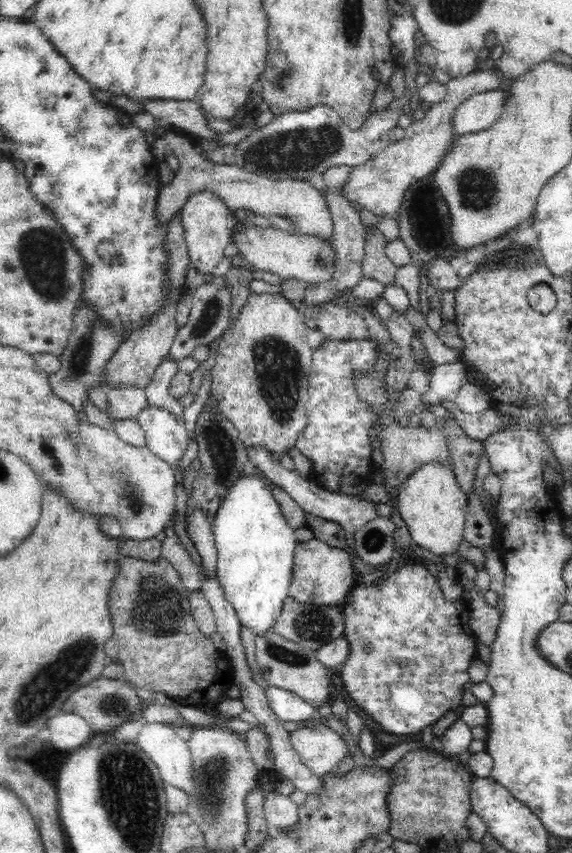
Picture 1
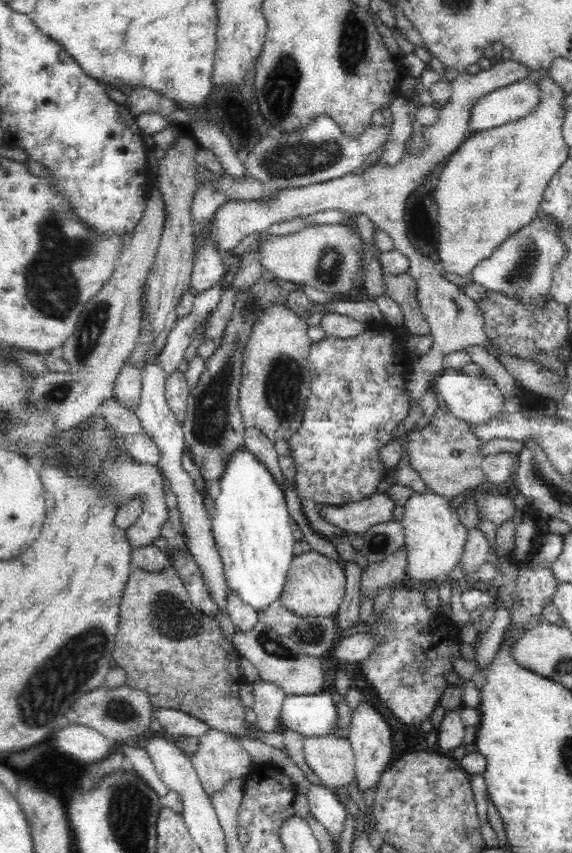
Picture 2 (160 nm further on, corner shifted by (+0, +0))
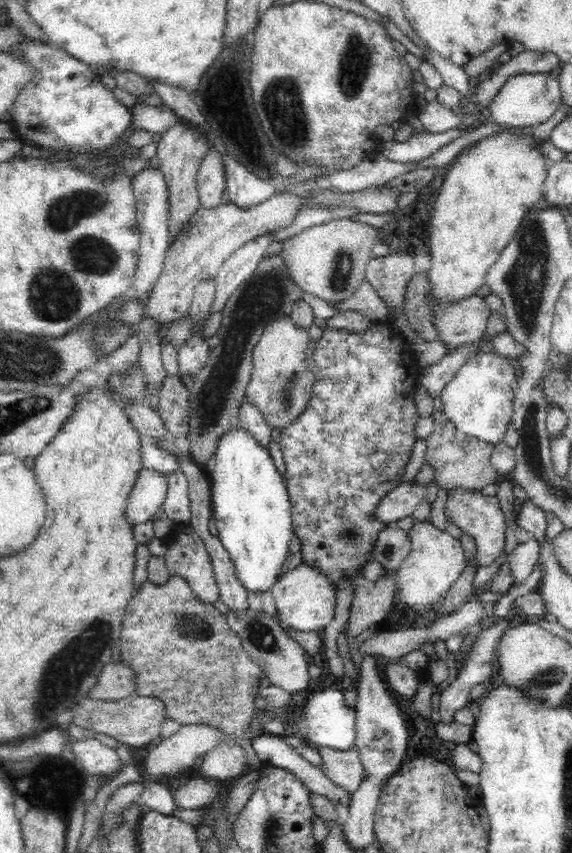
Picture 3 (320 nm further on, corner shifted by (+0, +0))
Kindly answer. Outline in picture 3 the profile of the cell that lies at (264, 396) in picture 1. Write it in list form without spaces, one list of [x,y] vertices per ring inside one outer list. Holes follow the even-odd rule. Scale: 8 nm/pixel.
[[[288,316],[267,324],[260,340],[254,347],[253,372],[251,382],[248,384],[248,388],[246,388],[245,396],[248,397],[250,403],[253,403],[258,408],[265,421],[275,432],[283,430],[286,425],[292,424],[294,420],[298,419],[298,416],[304,413],[306,406],[310,404],[315,379],[309,368],[305,352],[311,340],[309,331],[296,327],[290,316]]]

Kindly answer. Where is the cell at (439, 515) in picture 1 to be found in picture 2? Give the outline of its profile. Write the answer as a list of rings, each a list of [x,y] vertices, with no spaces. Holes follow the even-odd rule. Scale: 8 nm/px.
[[[430,490],[422,495],[413,492],[409,499],[401,521],[405,530],[405,581],[425,588],[427,583],[440,583],[448,579],[450,573],[461,564],[467,532],[466,527],[462,527],[457,512],[450,509],[450,499]]]

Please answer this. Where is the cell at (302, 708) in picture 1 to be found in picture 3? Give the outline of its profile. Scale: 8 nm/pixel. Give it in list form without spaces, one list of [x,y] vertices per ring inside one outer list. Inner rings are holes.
[[[326,688],[310,696],[304,706],[304,718],[308,722],[309,734],[307,744],[315,748],[328,747],[336,751],[347,751],[355,746],[356,713],[355,707],[350,707],[344,699],[344,692],[336,688]]]

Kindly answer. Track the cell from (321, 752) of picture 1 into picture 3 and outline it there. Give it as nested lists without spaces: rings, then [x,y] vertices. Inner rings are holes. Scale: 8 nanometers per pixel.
[[[328,747],[315,749],[322,755],[324,773],[334,784],[350,793],[358,790],[365,779],[365,772],[355,747],[347,751],[336,751]]]

